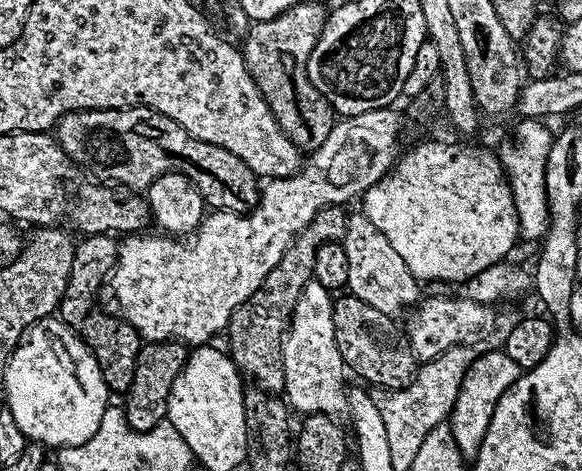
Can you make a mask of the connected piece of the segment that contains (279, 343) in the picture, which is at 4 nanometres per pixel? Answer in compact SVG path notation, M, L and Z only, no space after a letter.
M339 206L326 208L315 216L311 225L295 239L277 266L269 270L267 277L257 286L257 290L231 316L227 334L235 340L229 347L229 354L239 372L248 380L255 382L258 391L280 395L286 391L283 339L290 327L291 318L295 315L295 307L305 285L312 283L315 271L317 250L323 244L339 242L345 231L344 209Z

